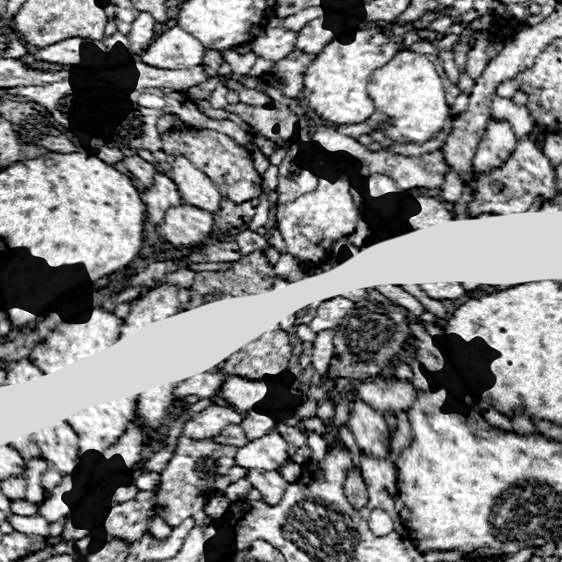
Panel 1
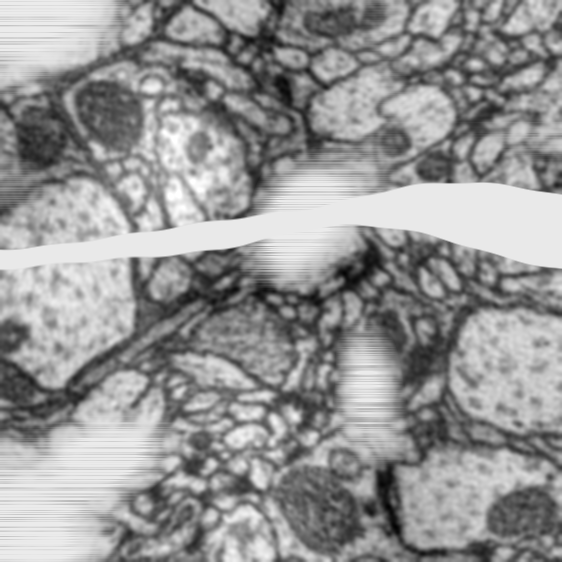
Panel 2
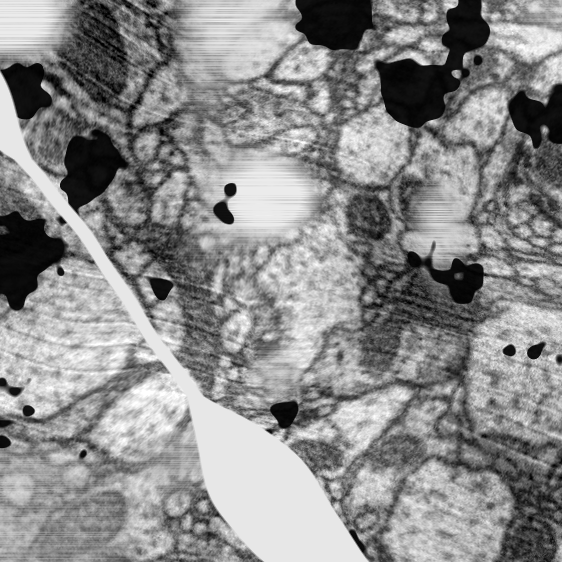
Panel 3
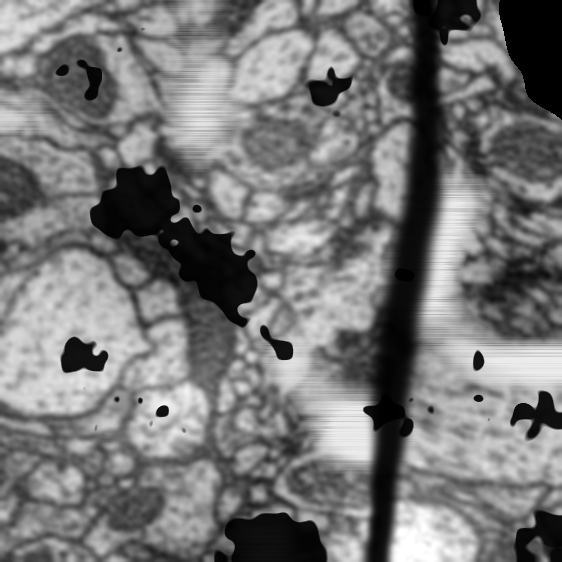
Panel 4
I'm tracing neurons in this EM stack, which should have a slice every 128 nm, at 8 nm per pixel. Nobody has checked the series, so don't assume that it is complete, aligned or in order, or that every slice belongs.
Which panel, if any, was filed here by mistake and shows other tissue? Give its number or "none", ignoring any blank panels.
none

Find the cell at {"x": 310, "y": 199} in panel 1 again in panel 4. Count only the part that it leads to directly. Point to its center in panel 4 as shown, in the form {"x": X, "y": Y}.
{"x": 332, "y": 297}

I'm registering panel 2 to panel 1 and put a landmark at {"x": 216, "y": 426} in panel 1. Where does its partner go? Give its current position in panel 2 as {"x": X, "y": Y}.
{"x": 212, "y": 404}

